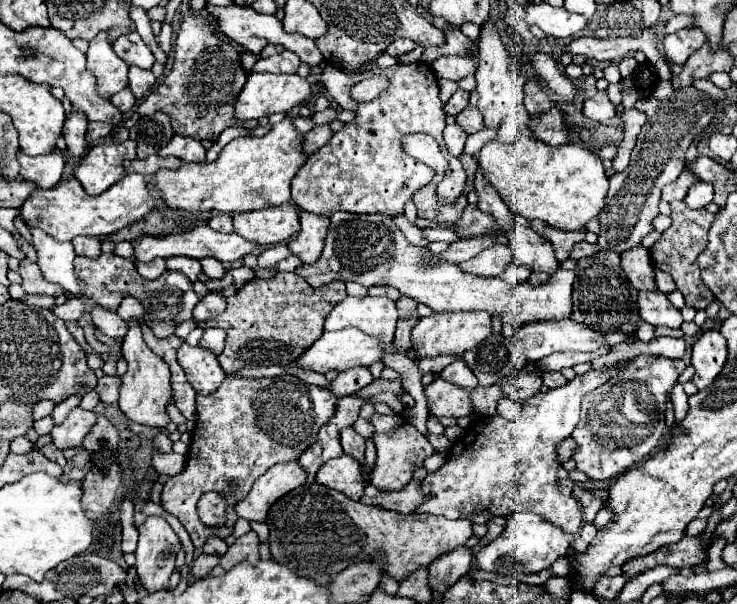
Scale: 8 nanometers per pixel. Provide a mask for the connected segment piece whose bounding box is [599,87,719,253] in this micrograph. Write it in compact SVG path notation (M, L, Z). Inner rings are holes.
M695 87L677 89L667 99L637 99L635 107L647 113L647 123L637 137L629 167L609 179L611 187L605 207L599 215L599 241L609 241L609 249L617 253L639 247L643 237L653 231L653 219L659 215L657 205L661 201L661 189L679 177L679 173L685 169L685 151L689 149L691 141L719 113L717 103Z

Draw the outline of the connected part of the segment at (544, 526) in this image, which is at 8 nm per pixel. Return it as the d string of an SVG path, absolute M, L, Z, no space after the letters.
M513 513L507 519L501 535L489 545L485 545L475 555L475 565L477 569L487 571L487 573L517 577L517 575L509 575L509 569L515 569L515 573L523 573L523 575L539 573L551 567L557 557L567 555L567 551L569 551L569 539L557 525L553 525L551 521L543 519L537 513L535 515L533 513Z

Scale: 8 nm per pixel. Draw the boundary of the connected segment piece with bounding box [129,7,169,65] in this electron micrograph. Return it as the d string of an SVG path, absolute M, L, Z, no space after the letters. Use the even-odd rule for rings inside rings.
M131 7L131 19L135 21L135 25L137 25L137 33L141 35L141 39L147 43L147 47L153 51L153 55L155 55L155 59L161 63L161 65L167 65L167 61L169 61L169 57L161 51L161 47L159 47L159 43L155 41L155 35L151 33L151 19L147 17L147 13L143 11L143 9L139 9L139 7Z

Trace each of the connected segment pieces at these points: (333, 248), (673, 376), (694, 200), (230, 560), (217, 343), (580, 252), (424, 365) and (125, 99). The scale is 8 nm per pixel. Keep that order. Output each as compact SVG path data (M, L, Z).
M337 211L331 217L331 227L325 239L325 249L319 257L319 261L315 265L301 265L299 269L295 269L295 273L299 277L305 277L305 281L309 281L309 285L313 287L321 287L333 281L355 281L361 283L365 287L371 285L391 285L395 289L399 289L403 295L413 297L417 303L423 303L427 307L431 307L433 311L441 313L441 311L487 311L491 317L499 315L503 323L509 323L515 331L521 329L523 325L529 323L537 323L537 321L559 321L559 319L569 319L573 313L573 301L571 301L571 293L573 293L573 279L575 273L567 271L567 269L559 269L555 275L551 275L551 279L539 287L533 287L529 283L521 283L519 287L509 287L503 279L499 277L473 277L469 273L463 273L459 269L459 265L453 263L441 263L441 265L429 265L427 261L431 259L431 251L427 249L419 249L413 247L405 235L397 229L397 225L393 223L391 217L385 215L353 215L353 213L345 213L345 211Z
M639 355L627 361L617 376L585 395L581 421L571 435L577 441L577 453L573 455L577 469L591 479L605 481L645 461L665 437L667 393L675 387L683 369L681 359Z
M697 181L689 189L689 195L685 197L685 203L691 209L701 209L701 207L705 207L711 201L713 201L713 185L711 183L703 183L703 181Z
M249 531L247 535L239 537L229 547L229 551L221 557L221 567L225 571L229 571L233 565L237 565L241 561L249 561L251 565L259 561L259 537L255 531Z
M205 329L199 341L201 349L209 349L213 355L220 355L225 346L225 331L223 329Z
M581 241L581 243L577 243L577 245L573 247L573 251L571 251L571 259L583 259L583 257L591 257L591 255L595 255L597 251L599 251L599 247L597 247L597 245L591 245L591 243Z
M439 355L439 357L433 357L433 359L423 359L423 361L419 361L417 363L417 367L423 371L423 373L433 373L433 375L437 375L437 373L441 373L443 371L443 367L447 367L451 361L455 361L457 357L451 357L451 355Z
M125 87L121 93L113 95L109 101L111 101L121 113L127 113L127 111L133 109L133 105L135 105L135 97L133 97L133 93L131 93L129 87Z

